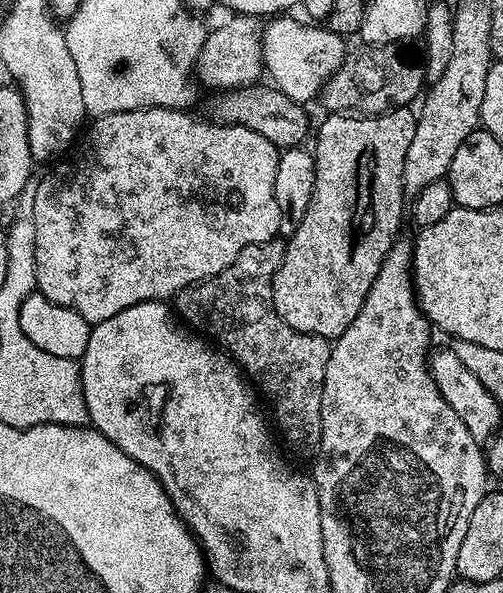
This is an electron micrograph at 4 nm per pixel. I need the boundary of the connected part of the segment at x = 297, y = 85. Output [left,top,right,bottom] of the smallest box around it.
[260,16,346,104]

